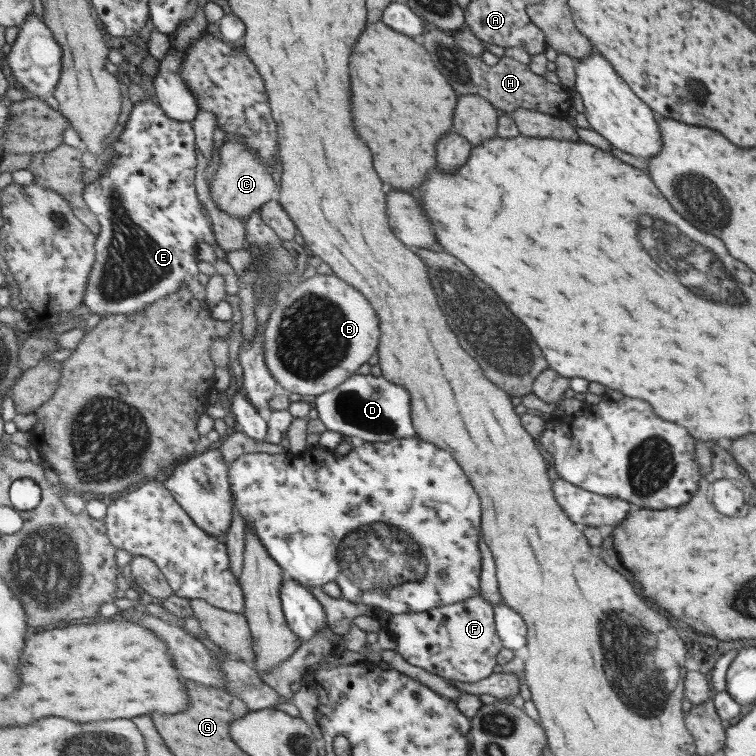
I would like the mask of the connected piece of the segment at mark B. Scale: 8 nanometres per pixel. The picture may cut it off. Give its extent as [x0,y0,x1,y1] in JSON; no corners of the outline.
[264,274,381,398]

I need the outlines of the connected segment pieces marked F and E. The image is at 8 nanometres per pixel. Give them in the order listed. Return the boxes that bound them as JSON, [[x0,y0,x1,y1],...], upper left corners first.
[[378,594,504,683],[84,98,218,317]]

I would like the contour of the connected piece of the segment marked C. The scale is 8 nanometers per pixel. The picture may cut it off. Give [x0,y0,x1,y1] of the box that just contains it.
[209,135,277,218]

